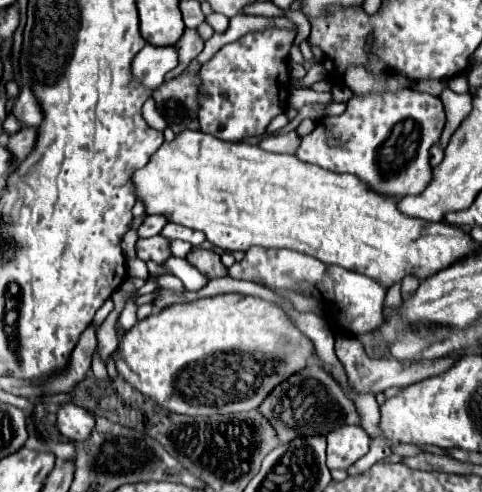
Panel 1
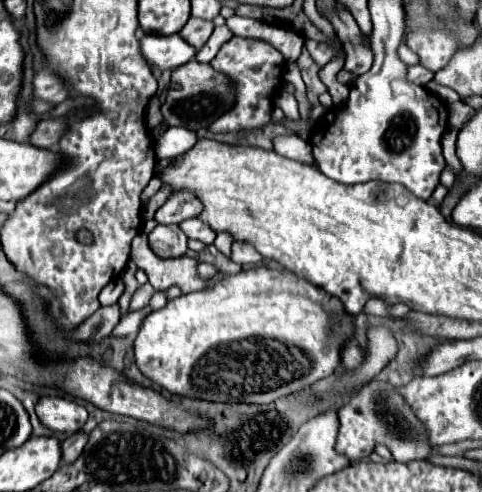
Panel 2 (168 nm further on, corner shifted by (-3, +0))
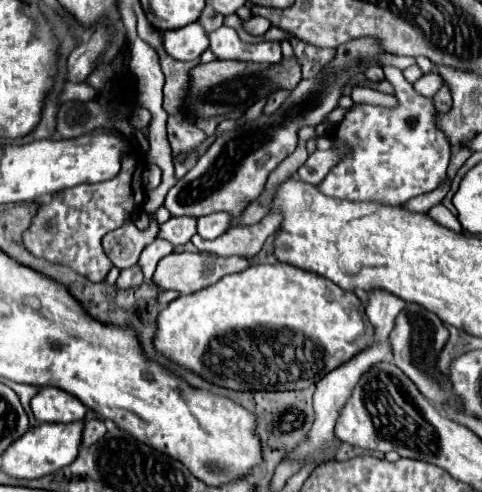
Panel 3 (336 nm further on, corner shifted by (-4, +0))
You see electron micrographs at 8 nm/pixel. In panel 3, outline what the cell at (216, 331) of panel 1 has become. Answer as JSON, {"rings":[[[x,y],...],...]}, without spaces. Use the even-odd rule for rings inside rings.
{"rings":[[[284,263],[250,265],[248,269],[244,269],[240,273],[232,273],[228,277],[222,277],[216,285],[204,287],[204,289],[192,293],[192,295],[180,295],[178,299],[174,299],[168,307],[164,307],[160,311],[156,325],[158,325],[158,329],[156,329],[156,337],[154,337],[154,349],[156,349],[158,355],[164,355],[172,363],[200,375],[208,383],[214,383],[214,385],[224,387],[224,389],[232,389],[232,391],[250,391],[250,393],[254,393],[254,391],[300,391],[300,389],[308,389],[310,385],[316,385],[326,373],[330,373],[332,369],[350,361],[350,357],[354,357],[358,351],[366,349],[372,343],[372,325],[370,325],[370,321],[364,313],[362,303],[358,301],[358,297],[354,293],[342,291],[336,283],[332,283],[332,281],[328,281],[328,279],[316,275],[316,273],[310,273],[310,271],[292,267],[292,265],[284,265]]]}

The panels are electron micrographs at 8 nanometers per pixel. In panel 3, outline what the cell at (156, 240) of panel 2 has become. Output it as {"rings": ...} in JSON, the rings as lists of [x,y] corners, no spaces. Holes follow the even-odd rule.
{"rings":[[[172,217],[160,225],[158,239],[164,239],[174,247],[180,247],[180,245],[186,245],[194,233],[196,233],[194,217]]]}

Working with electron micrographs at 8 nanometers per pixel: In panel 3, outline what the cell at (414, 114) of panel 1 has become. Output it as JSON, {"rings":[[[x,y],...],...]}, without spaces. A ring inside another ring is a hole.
{"rings":[[[384,67],[386,81],[394,87],[394,97],[398,99],[396,107],[378,107],[378,105],[366,105],[366,103],[354,103],[344,119],[338,123],[332,139],[336,141],[332,149],[340,151],[340,161],[330,169],[326,179],[318,185],[318,189],[326,195],[338,197],[338,199],[352,199],[352,201],[386,201],[390,205],[404,205],[408,199],[418,197],[422,193],[428,193],[436,189],[444,177],[450,163],[450,141],[440,133],[440,127],[436,125],[438,111],[432,107],[432,99],[422,97],[416,93],[412,83],[406,81],[402,69],[398,67]]]}

